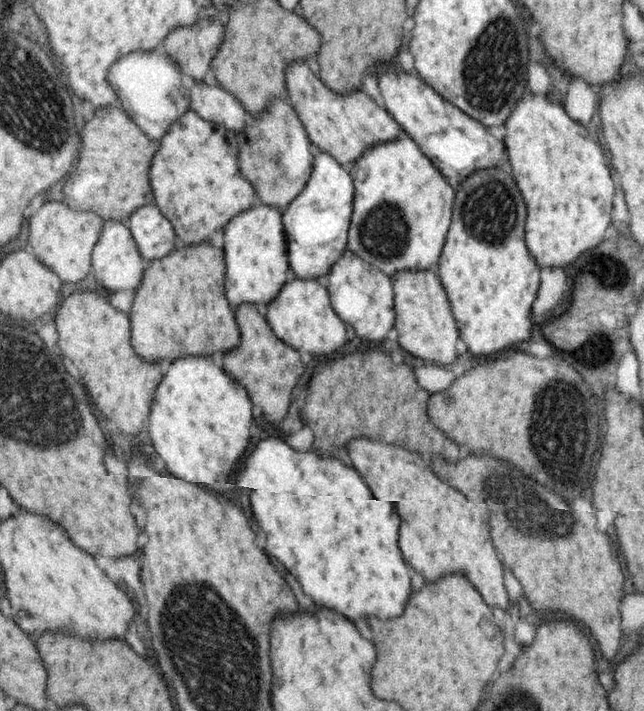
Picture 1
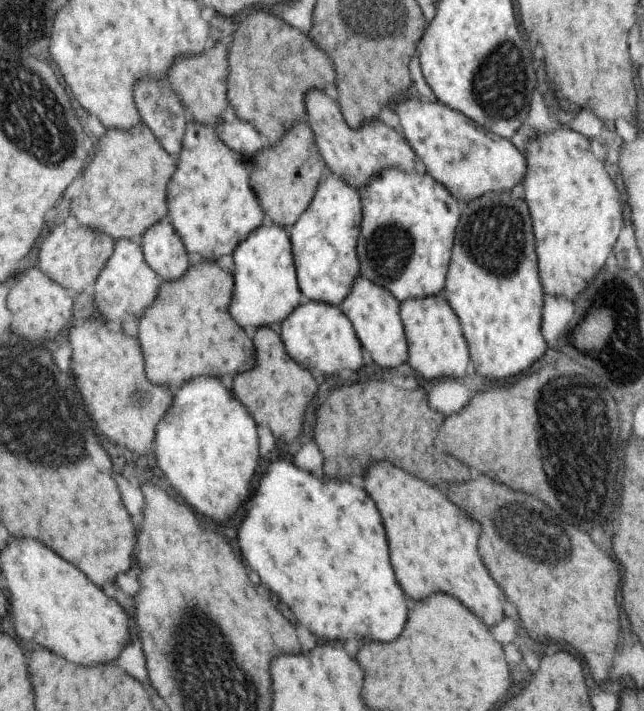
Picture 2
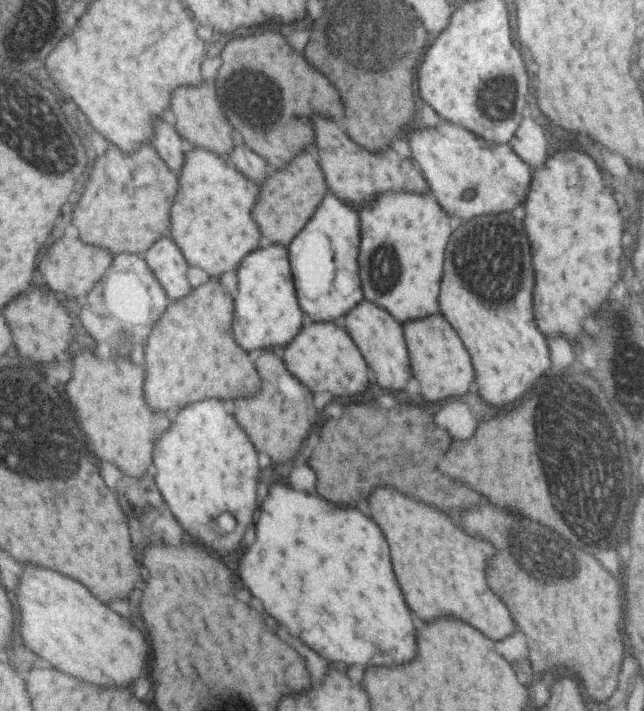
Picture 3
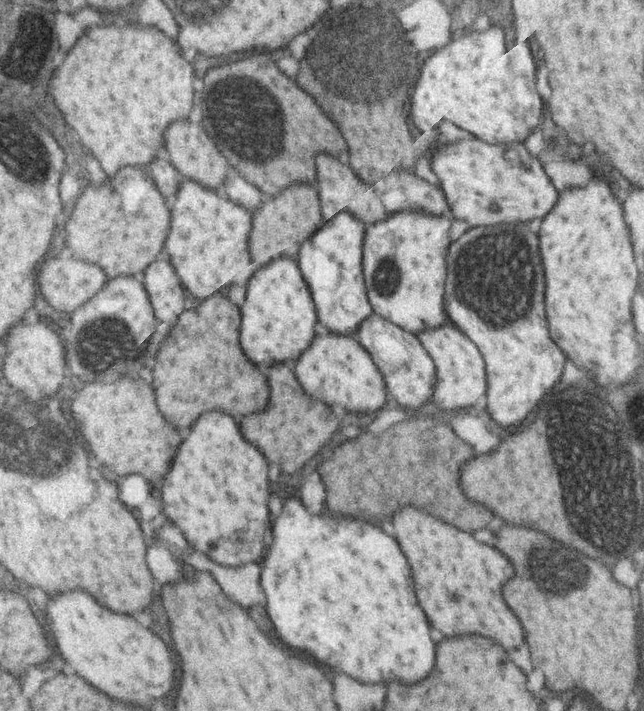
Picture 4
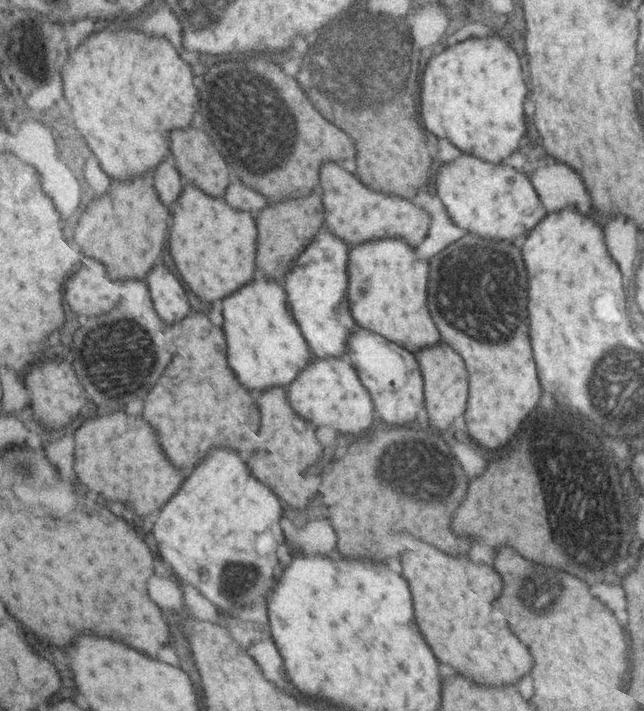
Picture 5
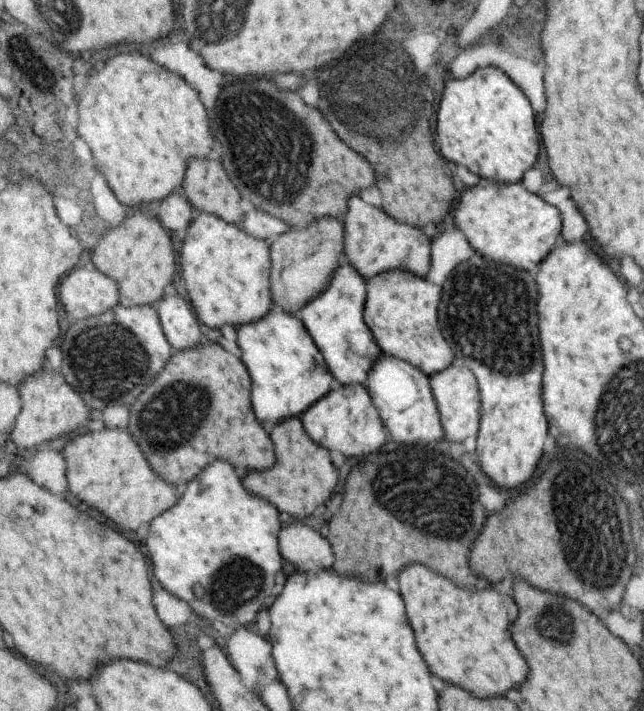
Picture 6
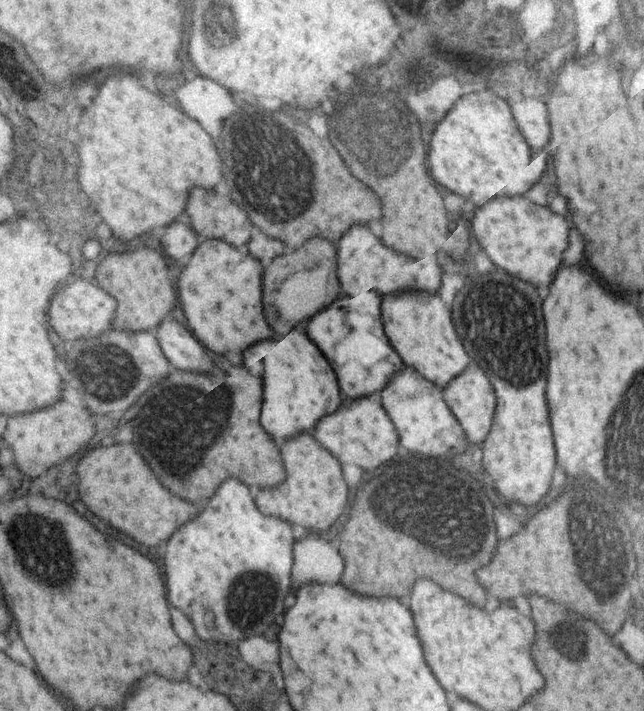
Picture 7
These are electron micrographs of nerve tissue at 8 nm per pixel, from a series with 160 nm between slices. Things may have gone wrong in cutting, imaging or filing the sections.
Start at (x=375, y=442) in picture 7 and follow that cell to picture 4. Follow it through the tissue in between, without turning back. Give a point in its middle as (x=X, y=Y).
(x=329, y=357)

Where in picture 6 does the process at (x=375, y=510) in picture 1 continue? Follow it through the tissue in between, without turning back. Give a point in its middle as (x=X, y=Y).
(x=345, y=650)

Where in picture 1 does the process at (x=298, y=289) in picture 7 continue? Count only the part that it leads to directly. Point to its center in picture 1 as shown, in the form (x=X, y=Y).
(x=277, y=154)

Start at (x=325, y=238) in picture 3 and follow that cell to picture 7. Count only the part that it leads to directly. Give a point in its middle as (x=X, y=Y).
(x=352, y=334)

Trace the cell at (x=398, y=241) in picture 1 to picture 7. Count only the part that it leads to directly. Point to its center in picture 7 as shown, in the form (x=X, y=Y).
(x=418, y=323)

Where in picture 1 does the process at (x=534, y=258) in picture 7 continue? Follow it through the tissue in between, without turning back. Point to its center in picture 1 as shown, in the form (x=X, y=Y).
(x=459, y=145)

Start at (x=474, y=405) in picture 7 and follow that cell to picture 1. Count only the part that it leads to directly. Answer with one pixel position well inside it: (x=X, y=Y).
(x=425, y=330)

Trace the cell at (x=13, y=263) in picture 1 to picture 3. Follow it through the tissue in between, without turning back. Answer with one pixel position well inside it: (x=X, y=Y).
(x=42, y=328)

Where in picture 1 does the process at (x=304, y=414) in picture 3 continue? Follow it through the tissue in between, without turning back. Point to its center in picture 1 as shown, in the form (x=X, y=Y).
(x=271, y=369)

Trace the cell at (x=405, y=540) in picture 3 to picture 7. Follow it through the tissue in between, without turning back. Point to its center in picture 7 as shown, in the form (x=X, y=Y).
(x=485, y=657)

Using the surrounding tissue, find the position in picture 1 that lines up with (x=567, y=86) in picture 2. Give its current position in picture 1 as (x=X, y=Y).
(x=557, y=86)

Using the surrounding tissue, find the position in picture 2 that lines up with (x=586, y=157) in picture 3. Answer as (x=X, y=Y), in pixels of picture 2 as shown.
(x=586, y=157)

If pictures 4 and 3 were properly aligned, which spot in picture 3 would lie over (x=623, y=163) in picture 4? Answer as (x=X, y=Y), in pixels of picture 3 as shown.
(x=614, y=171)

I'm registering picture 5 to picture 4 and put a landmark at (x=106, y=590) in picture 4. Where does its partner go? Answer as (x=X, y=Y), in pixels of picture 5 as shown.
(x=106, y=606)

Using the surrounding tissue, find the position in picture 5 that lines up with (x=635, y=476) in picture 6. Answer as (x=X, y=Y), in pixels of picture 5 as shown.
(x=626, y=468)

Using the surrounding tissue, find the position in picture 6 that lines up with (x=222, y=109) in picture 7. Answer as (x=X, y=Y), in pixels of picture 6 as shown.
(x=231, y=103)

